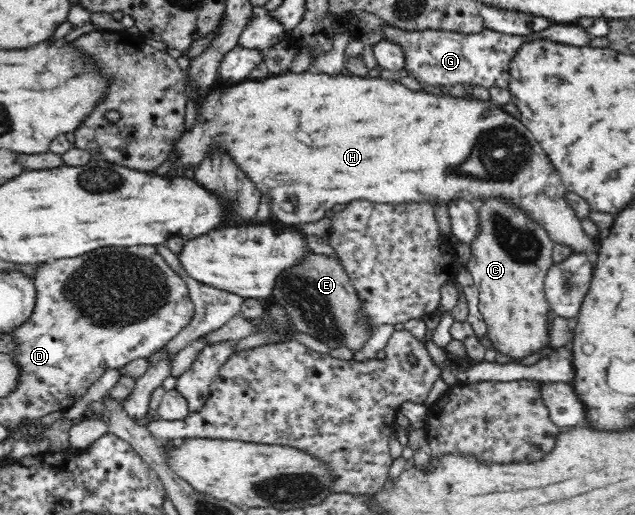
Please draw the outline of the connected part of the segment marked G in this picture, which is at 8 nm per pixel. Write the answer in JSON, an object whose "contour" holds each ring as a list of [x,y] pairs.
{"contour":[[[556,24],[538,34],[530,36],[512,36],[484,29],[481,33],[465,35],[452,31],[403,31],[384,25],[381,29],[382,41],[388,41],[403,50],[404,68],[408,76],[413,77],[421,85],[432,87],[432,92],[448,92],[457,84],[482,86],[487,90],[492,87],[508,90],[512,83],[510,68],[512,59],[526,42],[558,42],[570,47],[585,47],[591,38],[585,29],[575,24]]]}

